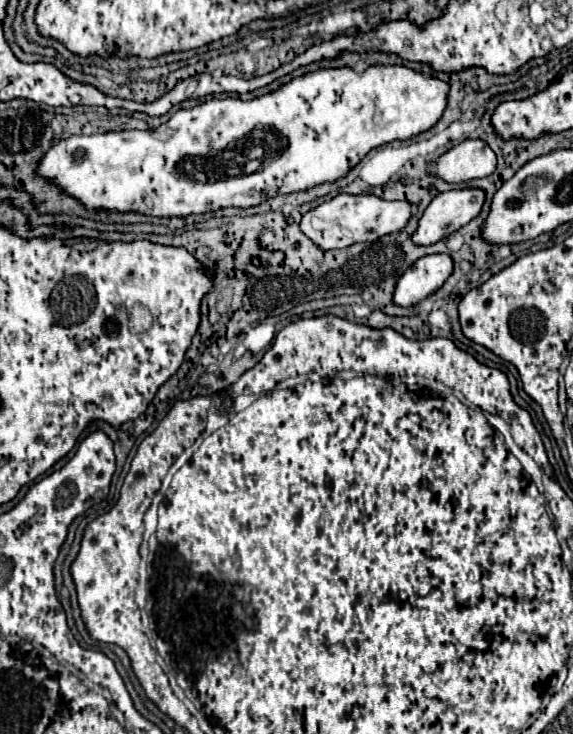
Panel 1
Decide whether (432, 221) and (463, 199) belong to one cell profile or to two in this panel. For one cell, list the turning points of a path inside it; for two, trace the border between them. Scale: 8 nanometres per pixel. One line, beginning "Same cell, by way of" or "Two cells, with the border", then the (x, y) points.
Same cell, by way of (449, 210)

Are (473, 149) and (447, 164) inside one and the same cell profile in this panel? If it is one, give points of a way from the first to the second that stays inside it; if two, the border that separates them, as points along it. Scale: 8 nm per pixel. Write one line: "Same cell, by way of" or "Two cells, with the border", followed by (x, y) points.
Same cell, by way of (462, 160)

